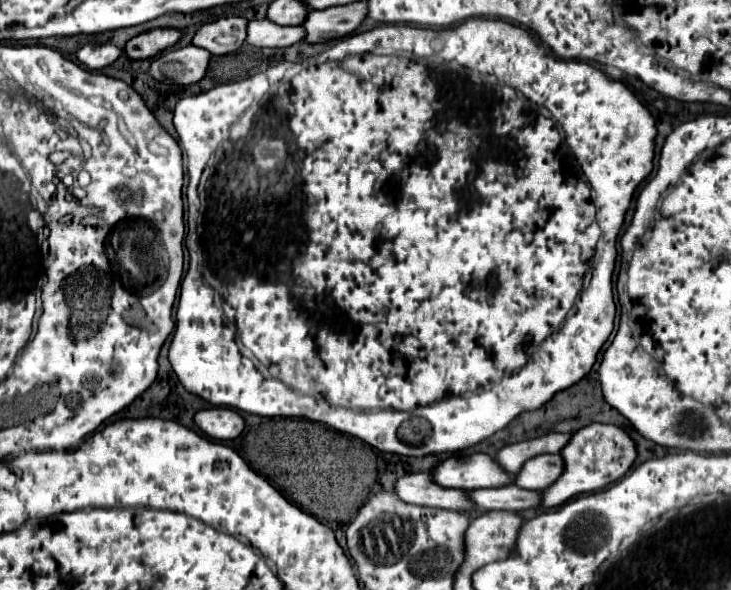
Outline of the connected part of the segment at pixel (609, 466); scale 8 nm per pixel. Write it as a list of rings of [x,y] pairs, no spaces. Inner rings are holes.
[[[591,423],[571,435],[565,449],[561,449],[561,457],[565,461],[565,469],[553,485],[541,491],[541,507],[559,507],[575,495],[603,489],[621,479],[635,461],[635,443],[623,429],[615,425]]]

